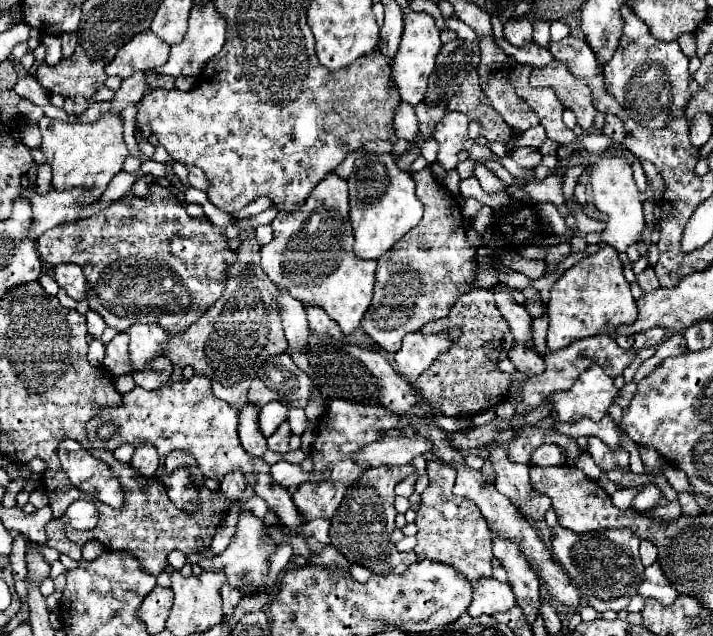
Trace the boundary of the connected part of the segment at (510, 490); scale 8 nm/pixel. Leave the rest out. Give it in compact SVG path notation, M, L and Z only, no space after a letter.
M493 448L489 458L497 472L495 488L511 500L511 504L525 516L525 520L539 524L539 520L543 520L545 512L549 510L551 500L533 490L529 480L529 466L509 462L507 452L499 452L499 448Z

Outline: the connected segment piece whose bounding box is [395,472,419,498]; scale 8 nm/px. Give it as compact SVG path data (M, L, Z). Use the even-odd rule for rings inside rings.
M415 472L415 474L411 474L409 478L405 478L403 482L399 482L399 484L395 486L395 494L409 498L409 496L415 492L415 482L417 482L417 478L419 478L419 474Z

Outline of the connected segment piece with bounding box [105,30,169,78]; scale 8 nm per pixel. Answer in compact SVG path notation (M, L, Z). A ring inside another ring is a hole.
M145 30L133 36L123 48L119 48L113 62L107 64L105 72L109 76L129 78L137 70L153 70L163 66L167 58L169 46L151 30Z

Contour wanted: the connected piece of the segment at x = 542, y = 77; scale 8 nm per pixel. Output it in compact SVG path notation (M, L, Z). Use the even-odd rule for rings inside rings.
M555 60L545 68L535 68L531 72L531 86L551 86L557 92L557 98L577 114L577 124L583 130L593 128L597 110L591 100L591 88L583 78L577 78L565 62Z

